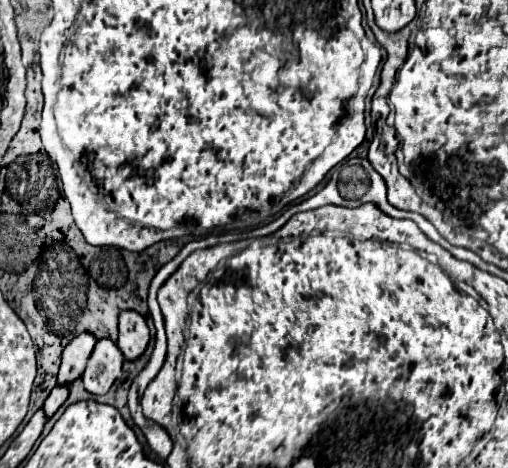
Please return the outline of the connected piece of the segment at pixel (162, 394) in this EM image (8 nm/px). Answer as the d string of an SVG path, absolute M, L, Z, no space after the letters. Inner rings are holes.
M152 382L142 398L142 414L156 424L166 424L166 430L174 434L174 426L170 420L172 398L176 394L176 382Z

